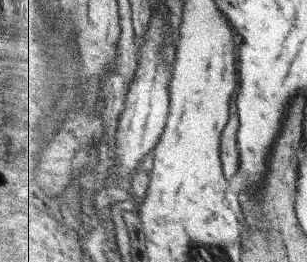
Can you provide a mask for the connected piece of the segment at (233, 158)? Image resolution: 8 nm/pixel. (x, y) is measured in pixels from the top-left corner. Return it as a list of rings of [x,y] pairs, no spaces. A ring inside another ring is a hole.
[[[236,100],[230,106],[230,120],[222,134],[222,163],[226,177],[231,178],[240,171],[241,155],[238,143],[238,131],[240,128],[239,109],[236,107]]]

